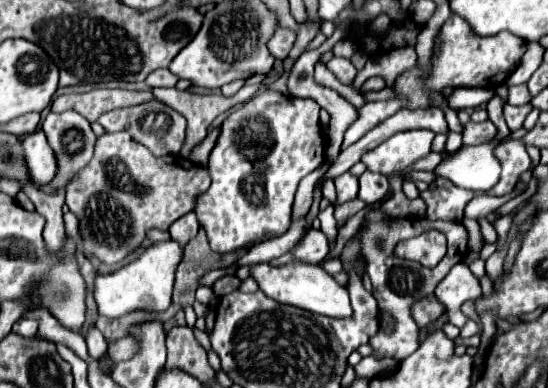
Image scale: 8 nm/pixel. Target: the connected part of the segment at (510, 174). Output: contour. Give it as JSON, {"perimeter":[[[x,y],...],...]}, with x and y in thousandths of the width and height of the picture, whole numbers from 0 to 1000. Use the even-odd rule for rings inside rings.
{"perimeter":[[[916,369],[901,384],[901,399],[909,405],[909,415],[916,415],[916,446],[909,472],[894,487],[898,503],[931,503],[945,456],[964,441],[971,430],[971,410],[956,384],[956,369]],[[909,394],[916,394],[916,405],[909,405]]]}

